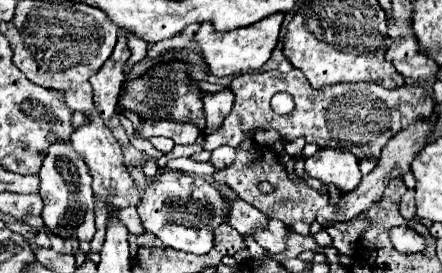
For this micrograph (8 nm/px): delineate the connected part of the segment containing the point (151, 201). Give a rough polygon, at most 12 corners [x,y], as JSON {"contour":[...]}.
{"contour":[[160,172],[138,216],[166,246],[206,254],[228,200],[204,178]]}

